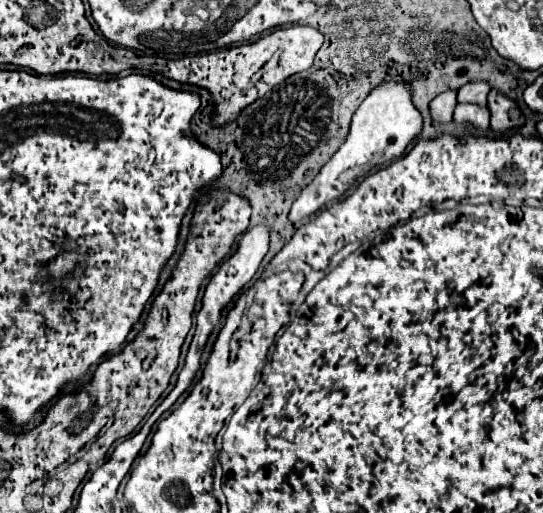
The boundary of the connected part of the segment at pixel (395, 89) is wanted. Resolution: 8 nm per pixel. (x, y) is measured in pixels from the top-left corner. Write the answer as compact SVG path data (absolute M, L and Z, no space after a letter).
M389 82L377 86L357 108L351 122L351 132L345 144L335 152L335 156L321 168L315 180L303 188L299 198L293 202L289 212L289 222L297 224L301 220L311 218L311 214L319 212L325 204L339 200L357 178L363 178L371 168L401 158L405 148L421 134L423 122L419 110L411 104L411 92L405 84Z

